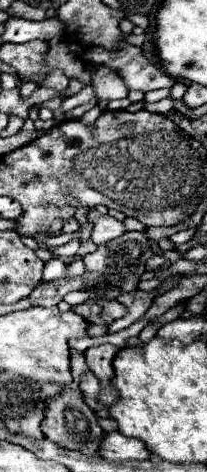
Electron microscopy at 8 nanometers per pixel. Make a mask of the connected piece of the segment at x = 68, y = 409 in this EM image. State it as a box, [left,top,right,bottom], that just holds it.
[41,349,103,455]

